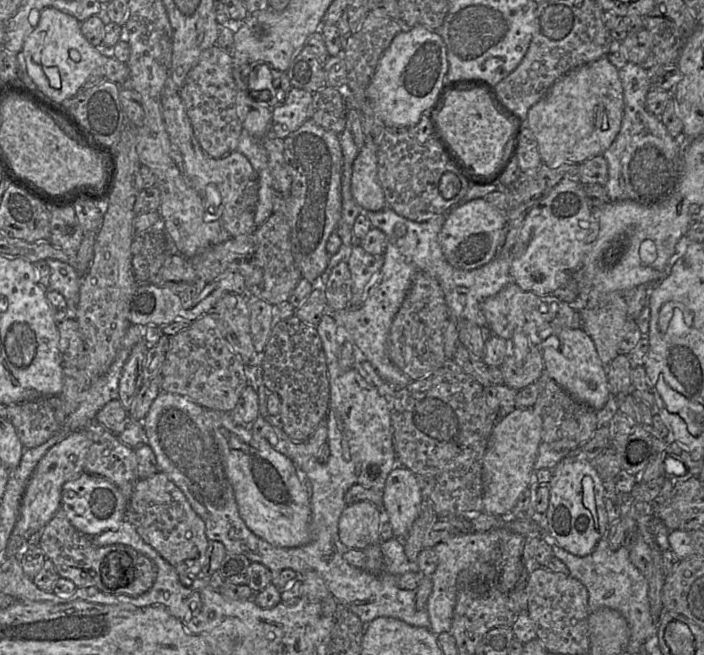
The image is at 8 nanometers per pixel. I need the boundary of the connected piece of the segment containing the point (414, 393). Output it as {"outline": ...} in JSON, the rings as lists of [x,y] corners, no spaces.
{"outline":[[[446,358],[437,371],[425,378],[412,380],[406,387],[397,391],[389,403],[393,446],[398,463],[415,474],[423,498],[432,501],[437,516],[456,516],[464,512],[484,511],[483,459],[495,426],[486,404],[484,387],[467,374],[454,359]]]}

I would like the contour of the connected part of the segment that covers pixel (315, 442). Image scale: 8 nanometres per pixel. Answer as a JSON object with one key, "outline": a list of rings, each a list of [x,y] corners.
{"outline":[[[326,419],[322,421],[315,433],[306,441],[279,440],[275,448],[286,455],[296,468],[302,469],[309,461],[318,459],[321,447],[327,442],[328,427]]]}

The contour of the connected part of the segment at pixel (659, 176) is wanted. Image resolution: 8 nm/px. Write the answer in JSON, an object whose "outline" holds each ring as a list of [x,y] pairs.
{"outline":[[[628,61],[618,74],[624,93],[624,112],[618,135],[602,154],[608,163],[605,187],[611,201],[657,204],[668,198],[677,185],[681,172],[682,142],[673,138],[660,118],[646,109],[651,78],[644,69]]]}

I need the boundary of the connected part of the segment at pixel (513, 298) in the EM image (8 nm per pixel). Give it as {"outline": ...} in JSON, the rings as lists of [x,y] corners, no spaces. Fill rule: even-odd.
{"outline":[[[510,283],[497,294],[488,297],[481,304],[481,309],[491,333],[509,340],[515,333],[522,331],[532,346],[542,344],[539,332],[543,328],[583,328],[580,312],[572,308],[569,303],[555,295],[538,295],[524,291],[516,283]]]}

